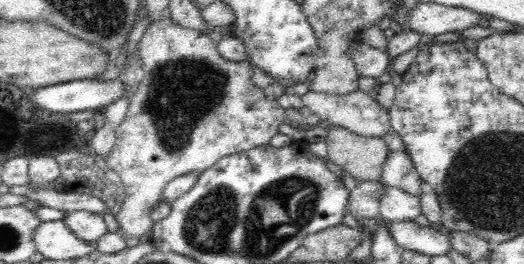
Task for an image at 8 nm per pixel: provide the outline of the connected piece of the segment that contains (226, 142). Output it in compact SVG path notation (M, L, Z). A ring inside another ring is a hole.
M172 18L150 21L148 26L135 51L142 60L139 78L129 98L127 113L115 128L115 145L105 159L126 185L124 204L115 216L118 232L126 238L138 238L152 230L155 221L149 215L151 208L161 202L164 187L171 180L190 172L200 174L223 156L266 145L279 133L280 124L288 122L285 108L252 83L253 64L247 58L226 60L216 49L209 32L182 28Z

